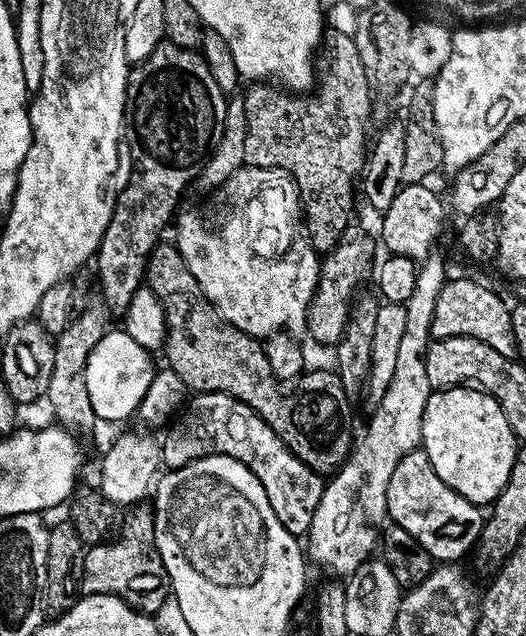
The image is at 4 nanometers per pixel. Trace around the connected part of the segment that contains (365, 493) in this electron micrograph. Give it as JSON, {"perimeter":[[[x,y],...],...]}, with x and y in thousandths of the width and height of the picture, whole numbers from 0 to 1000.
{"perimeter":[[[829,401],[804,406],[791,425],[787,464],[779,464],[772,475],[772,520],[757,544],[741,608],[734,608],[730,619],[713,632],[715,645],[700,662],[692,689],[686,693],[683,689],[662,723],[629,745],[612,772],[612,785],[605,785],[597,816],[582,840],[582,869],[641,909],[667,907],[686,885],[709,874],[719,840],[738,813],[734,772],[741,766],[741,747],[749,747],[749,734],[757,734],[762,722],[800,698],[802,653],[810,646],[814,623],[825,616],[810,596],[806,560],[816,536],[823,535],[825,476],[846,440],[844,417]]]}

